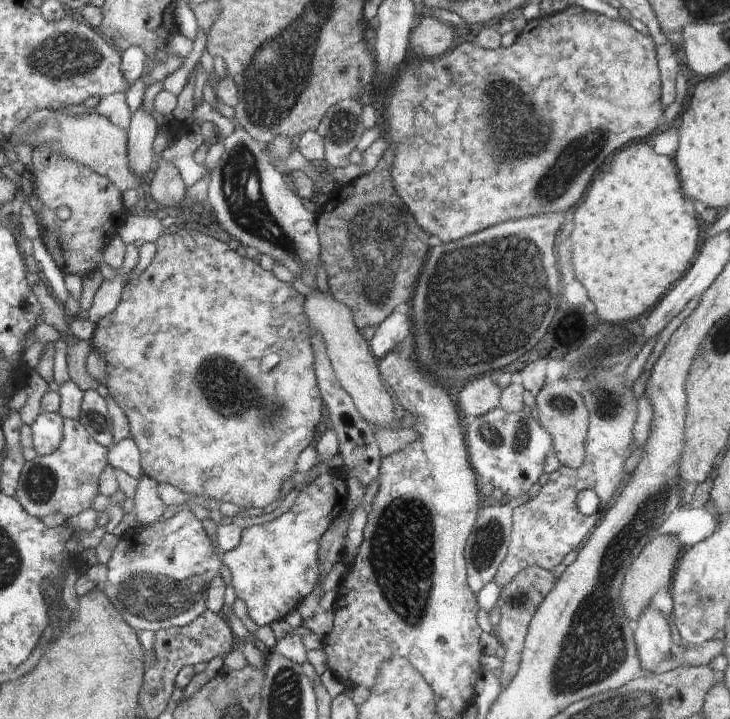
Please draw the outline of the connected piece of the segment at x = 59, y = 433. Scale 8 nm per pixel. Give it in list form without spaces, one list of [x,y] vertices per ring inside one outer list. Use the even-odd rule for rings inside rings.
[[[42,413],[30,427],[33,445],[38,455],[49,455],[58,450],[63,441],[63,422],[59,413]]]

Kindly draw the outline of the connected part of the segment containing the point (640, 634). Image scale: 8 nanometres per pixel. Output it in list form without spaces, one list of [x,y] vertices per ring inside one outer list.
[[[651,602],[637,618],[633,637],[644,674],[654,673],[658,664],[675,649],[670,626],[664,617]]]

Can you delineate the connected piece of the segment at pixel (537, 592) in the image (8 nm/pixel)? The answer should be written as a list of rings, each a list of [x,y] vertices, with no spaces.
[[[528,567],[522,569],[506,586],[501,590],[497,606],[500,608],[500,622],[494,629],[497,640],[506,650],[503,657],[502,673],[499,677],[501,682],[501,692],[518,672],[521,663],[521,650],[524,648],[526,630],[528,623],[532,620],[536,609],[539,607],[544,597],[553,589],[557,582],[557,576],[546,569],[540,567]]]

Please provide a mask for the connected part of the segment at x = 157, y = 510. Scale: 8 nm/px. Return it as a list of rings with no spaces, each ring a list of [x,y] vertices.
[[[142,475],[138,479],[132,515],[142,524],[154,524],[166,510],[167,506],[160,499],[157,490],[158,483],[153,478]]]

